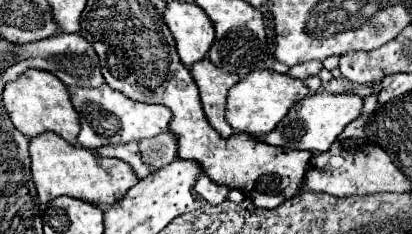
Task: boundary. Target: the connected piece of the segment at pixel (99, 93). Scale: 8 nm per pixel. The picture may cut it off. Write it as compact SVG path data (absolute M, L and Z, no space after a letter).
M102 84L100 88L74 88L70 90L70 100L80 114L82 130L78 134L78 142L84 148L98 148L104 144L120 144L162 134L168 130L172 118L168 108L128 100L122 92L116 92L108 84Z

